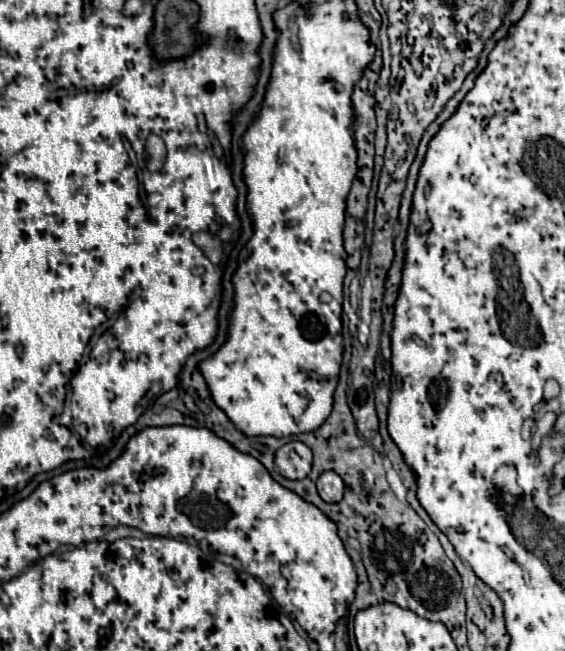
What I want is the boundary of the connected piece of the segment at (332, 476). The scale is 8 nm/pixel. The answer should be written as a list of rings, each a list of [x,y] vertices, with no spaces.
[[[322,472],[318,478],[318,494],[324,502],[340,502],[344,494],[344,482],[336,472]]]

